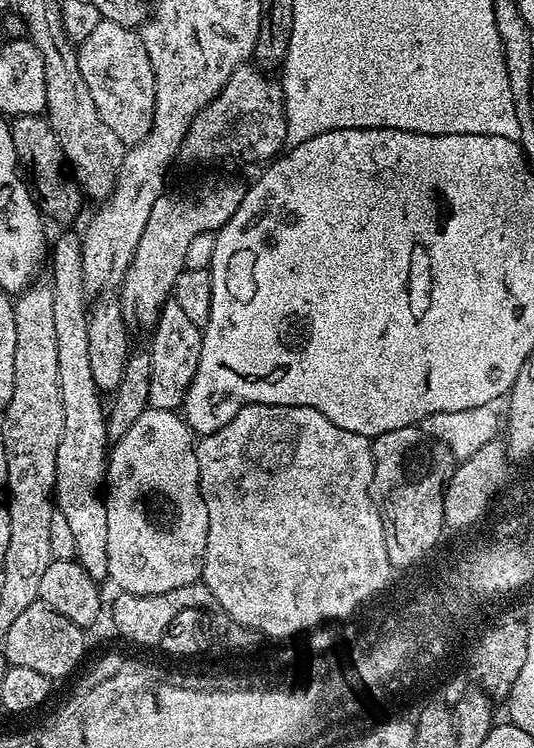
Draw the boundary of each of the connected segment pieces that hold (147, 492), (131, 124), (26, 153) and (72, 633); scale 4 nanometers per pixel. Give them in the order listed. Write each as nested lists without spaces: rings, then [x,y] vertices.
[[[148,407],[141,417],[134,422],[120,441],[113,443],[108,457],[106,473],[106,491],[104,505],[106,506],[106,558],[108,559],[108,580],[117,584],[120,592],[129,592],[139,596],[150,594],[166,594],[170,590],[178,590],[178,586],[190,586],[201,579],[204,571],[204,551],[206,550],[206,534],[208,533],[208,511],[204,495],[200,493],[200,471],[196,461],[194,433],[184,423],[183,415],[175,411],[167,412]]]
[[[102,18],[90,38],[79,41],[76,57],[102,122],[118,134],[124,145],[142,142],[154,122],[154,66],[150,66],[150,54],[146,54],[139,31]]]
[[[43,115],[18,116],[11,121],[12,141],[18,167],[27,183],[28,191],[36,197],[36,204],[45,217],[72,220],[86,204],[86,197],[76,183],[64,158],[64,151]]]
[[[37,602],[26,606],[25,612],[10,625],[10,631],[2,642],[2,654],[11,666],[27,666],[30,670],[38,670],[41,674],[46,674],[46,678],[54,682],[60,682],[63,676],[70,675],[79,666],[80,659],[84,656],[84,636],[86,636],[85,629],[70,622],[70,618],[62,618],[58,610],[50,610],[50,606]]]

